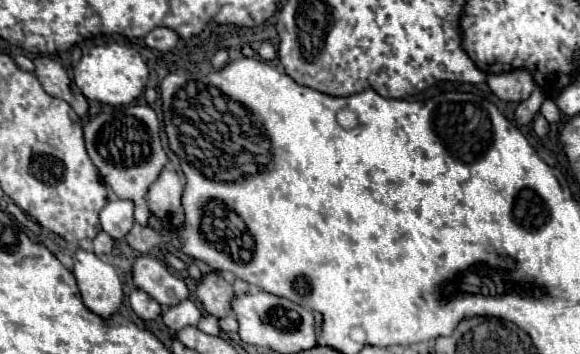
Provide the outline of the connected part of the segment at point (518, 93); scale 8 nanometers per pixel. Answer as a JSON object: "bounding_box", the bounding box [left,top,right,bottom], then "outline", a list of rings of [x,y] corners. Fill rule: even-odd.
{"bounding_box":[487,69,537,101],"outline":[[[523,69],[523,71],[509,71],[509,73],[499,73],[499,75],[489,75],[487,79],[491,91],[503,99],[503,101],[525,101],[531,91],[537,87],[537,83],[533,81],[531,71]]]}

